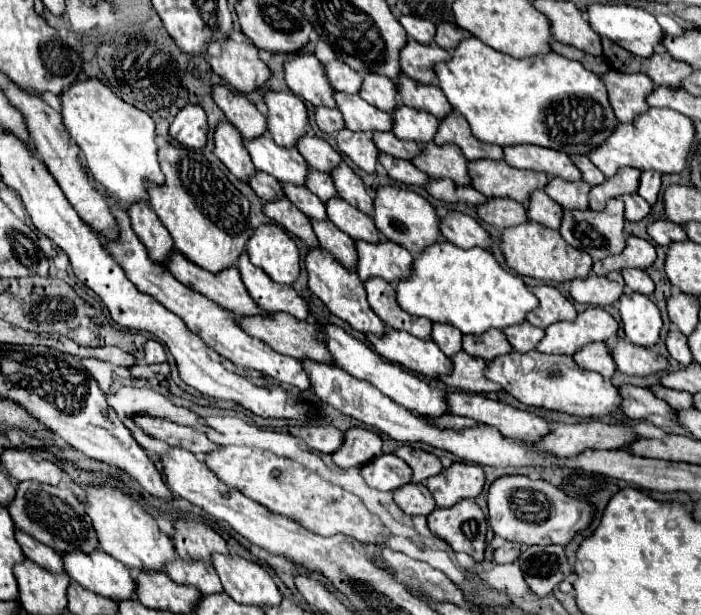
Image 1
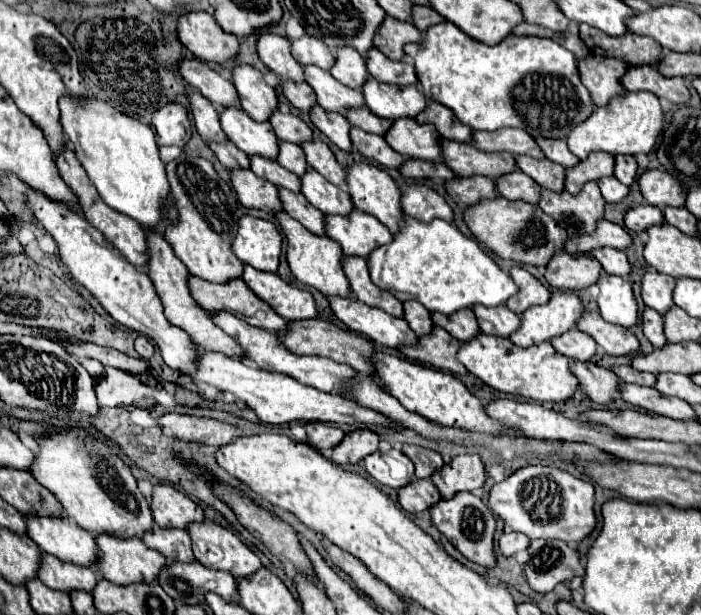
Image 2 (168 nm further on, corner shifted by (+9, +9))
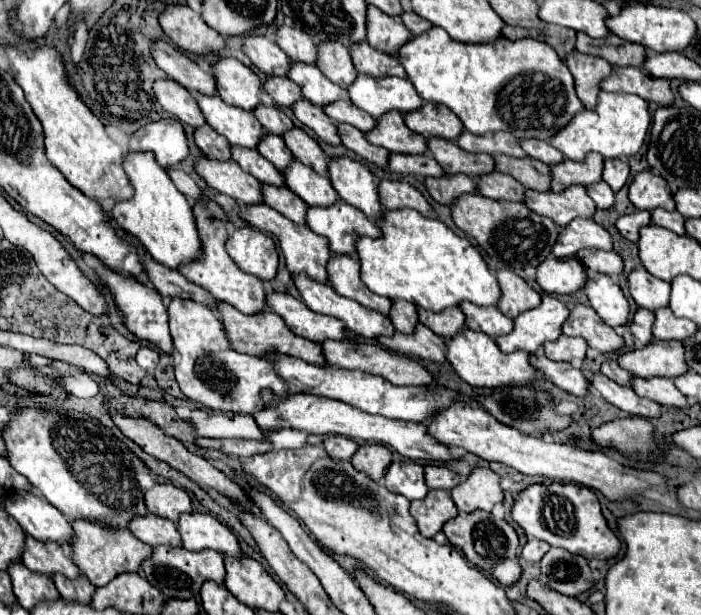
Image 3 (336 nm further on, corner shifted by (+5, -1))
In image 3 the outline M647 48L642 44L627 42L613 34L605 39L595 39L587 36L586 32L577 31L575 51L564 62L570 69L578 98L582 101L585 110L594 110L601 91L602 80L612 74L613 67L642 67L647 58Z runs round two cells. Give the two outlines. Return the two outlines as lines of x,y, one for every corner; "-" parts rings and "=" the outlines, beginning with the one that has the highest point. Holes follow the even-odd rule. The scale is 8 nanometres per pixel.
577,31
575,51
607,60
612,67
642,67
647,58
647,48
642,44
627,42
613,34
605,39
595,39
586,32
=
577,51
564,59
564,62
574,77
576,93
585,110
594,110
601,91
600,84
612,74
613,67
603,58

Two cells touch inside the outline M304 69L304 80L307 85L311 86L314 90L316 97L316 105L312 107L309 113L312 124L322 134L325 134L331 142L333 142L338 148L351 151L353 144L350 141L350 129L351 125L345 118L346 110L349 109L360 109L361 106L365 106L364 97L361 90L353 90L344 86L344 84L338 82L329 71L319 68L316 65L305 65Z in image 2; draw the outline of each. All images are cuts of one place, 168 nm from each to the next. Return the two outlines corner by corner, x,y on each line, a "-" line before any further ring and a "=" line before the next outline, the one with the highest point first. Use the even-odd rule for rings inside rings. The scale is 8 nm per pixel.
305,65
304,80
314,90
316,103
324,110
345,115
346,110
365,106
361,90
353,90
338,82
329,71
316,65
=
318,103
312,107
309,115
312,124
331,142
342,150
351,151
353,147
350,141
351,125
345,115
324,110

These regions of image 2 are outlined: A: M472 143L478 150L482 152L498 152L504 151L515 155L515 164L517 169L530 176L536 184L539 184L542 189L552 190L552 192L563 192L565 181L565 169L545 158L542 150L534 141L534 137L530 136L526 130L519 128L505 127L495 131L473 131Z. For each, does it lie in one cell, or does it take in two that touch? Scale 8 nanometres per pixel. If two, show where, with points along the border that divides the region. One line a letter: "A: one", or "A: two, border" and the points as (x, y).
A: two, border (515, 155), (524, 154), (536, 158), (544, 158)

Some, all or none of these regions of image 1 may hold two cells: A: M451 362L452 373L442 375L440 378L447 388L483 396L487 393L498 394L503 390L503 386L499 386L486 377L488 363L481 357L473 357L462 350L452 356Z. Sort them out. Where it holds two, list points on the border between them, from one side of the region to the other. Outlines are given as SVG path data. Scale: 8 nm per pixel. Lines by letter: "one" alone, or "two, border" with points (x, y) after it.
A: one

